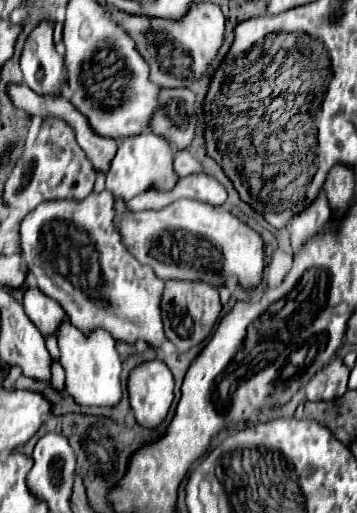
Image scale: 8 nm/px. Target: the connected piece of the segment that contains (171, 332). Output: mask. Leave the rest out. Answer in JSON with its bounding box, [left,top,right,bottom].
[161,281,221,353]

